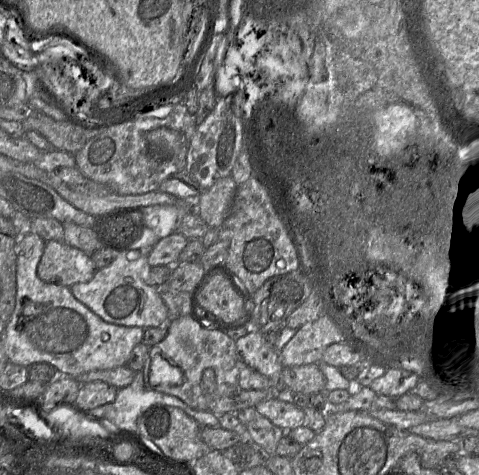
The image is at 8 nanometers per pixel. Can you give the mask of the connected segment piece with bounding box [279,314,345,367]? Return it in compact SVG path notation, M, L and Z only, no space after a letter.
M327 314L296 331L279 352L283 367L320 363L325 349L334 343L345 342L340 327Z

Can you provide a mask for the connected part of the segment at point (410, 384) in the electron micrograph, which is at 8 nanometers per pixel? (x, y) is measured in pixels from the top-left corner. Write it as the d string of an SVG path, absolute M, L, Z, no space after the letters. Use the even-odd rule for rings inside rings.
M390 367L383 376L375 379L370 387L377 395L398 398L412 392L421 379L414 372L398 367Z

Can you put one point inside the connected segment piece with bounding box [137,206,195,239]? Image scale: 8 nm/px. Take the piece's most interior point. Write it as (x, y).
(162, 220)

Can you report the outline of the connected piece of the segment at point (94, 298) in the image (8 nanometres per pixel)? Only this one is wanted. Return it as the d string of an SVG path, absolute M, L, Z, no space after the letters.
M120 251L107 267L96 270L89 282L74 284L70 290L79 302L107 323L142 329L160 327L166 324L168 313L158 290L147 284L150 268L147 251Z

